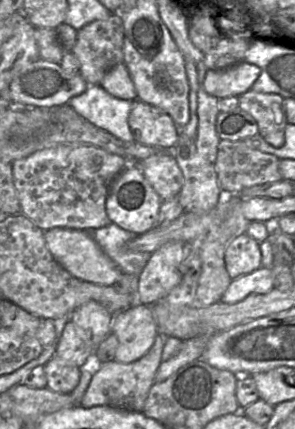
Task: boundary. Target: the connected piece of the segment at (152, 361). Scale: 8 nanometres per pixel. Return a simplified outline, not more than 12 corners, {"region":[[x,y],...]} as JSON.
{"region":[[158,333],[139,360],[94,366],[80,402],[142,412],[162,363]]}

